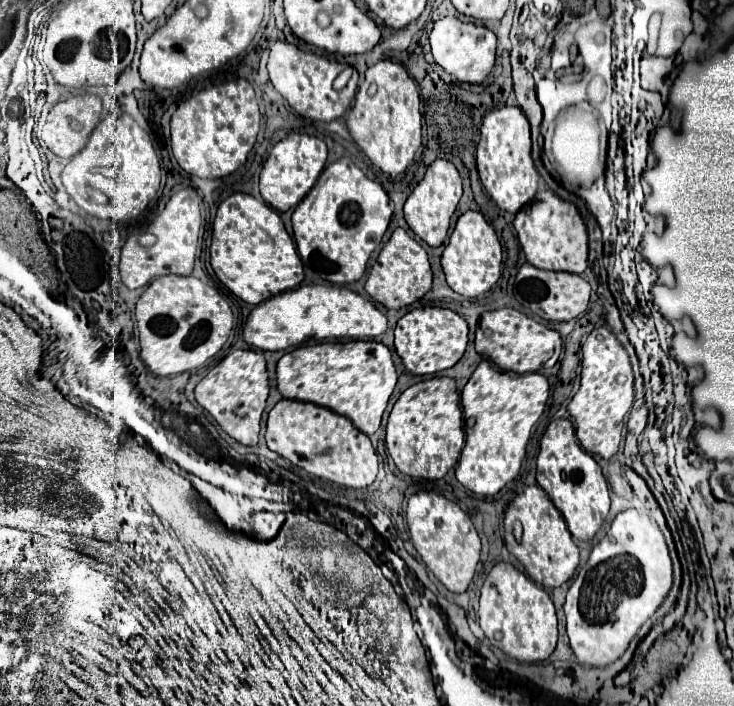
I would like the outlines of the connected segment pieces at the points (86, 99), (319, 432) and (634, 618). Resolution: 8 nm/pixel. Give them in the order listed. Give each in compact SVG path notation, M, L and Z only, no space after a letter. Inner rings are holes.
M79 94L69 100L63 100L57 106L53 106L53 110L49 112L49 116L45 120L43 142L53 154L57 154L61 158L71 158L85 148L93 128L103 120L103 116L105 116L103 114L103 100L95 94Z
M279 400L267 416L267 446L293 466L347 488L367 488L377 476L377 454L367 434L357 430L349 418L299 400Z
M637 510L619 512L567 592L567 636L577 660L601 668L619 660L637 630L663 604L671 586L673 564L657 522Z

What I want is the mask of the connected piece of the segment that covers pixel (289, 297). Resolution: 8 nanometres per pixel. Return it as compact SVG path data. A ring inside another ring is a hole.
M297 286L257 304L243 328L243 338L259 350L287 350L331 338L373 338L387 330L385 314L345 286Z

